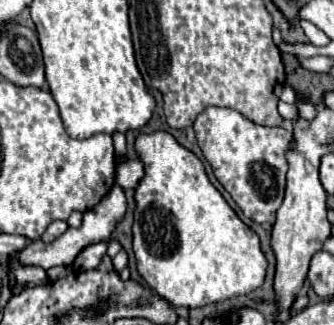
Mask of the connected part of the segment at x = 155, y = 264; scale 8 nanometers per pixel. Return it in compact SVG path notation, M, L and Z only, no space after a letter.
M165 130L139 134L135 140L135 152L145 166L145 174L135 188L133 252L137 272L145 278L145 282L161 298L181 308L201 308L259 288L265 280L267 268L267 260L259 248L259 238L241 222L219 190L209 182L203 162Z

